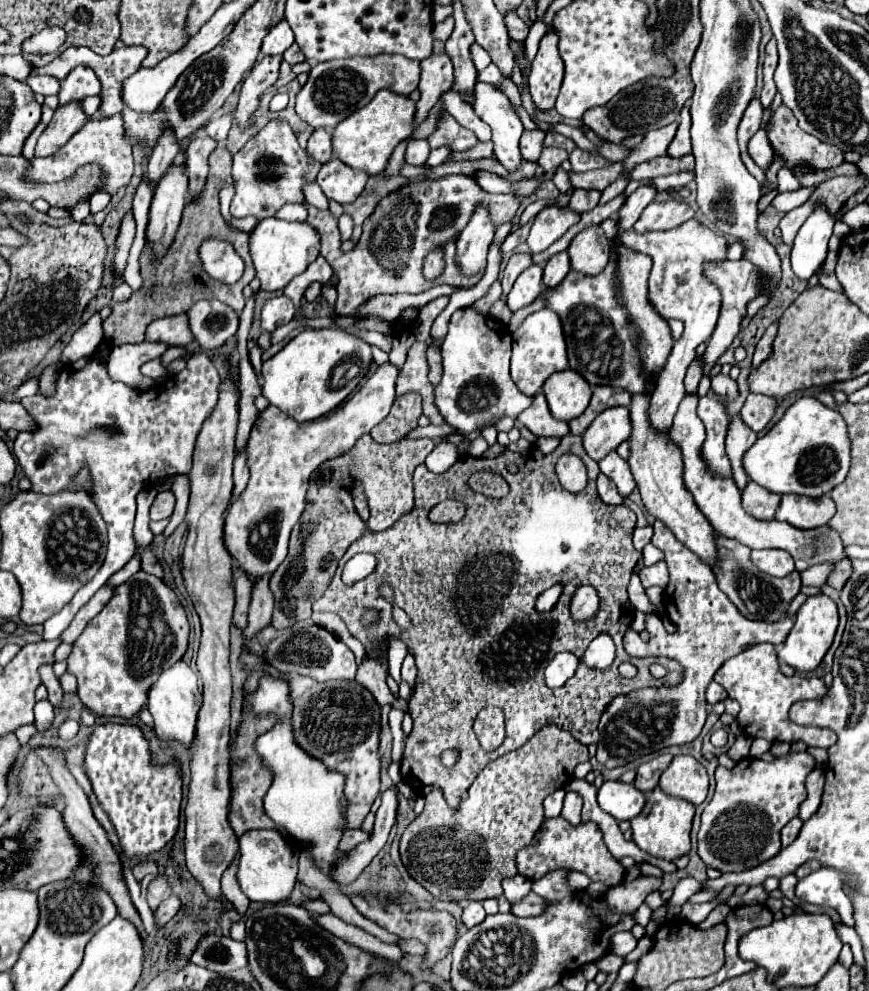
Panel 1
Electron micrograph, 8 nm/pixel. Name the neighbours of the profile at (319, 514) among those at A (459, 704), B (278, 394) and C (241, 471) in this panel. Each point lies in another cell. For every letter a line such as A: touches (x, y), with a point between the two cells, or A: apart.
A: touches (374, 531)
B: apart
C: apart

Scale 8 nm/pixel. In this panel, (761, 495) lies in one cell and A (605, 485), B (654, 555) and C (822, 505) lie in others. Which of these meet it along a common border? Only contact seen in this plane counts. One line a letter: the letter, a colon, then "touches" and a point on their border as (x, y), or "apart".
A: apart
B: apart
C: touches (777, 507)

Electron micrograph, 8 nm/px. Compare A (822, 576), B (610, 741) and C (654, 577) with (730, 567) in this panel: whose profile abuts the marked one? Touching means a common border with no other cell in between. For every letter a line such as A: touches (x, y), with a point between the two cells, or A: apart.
A: touches (800, 579)
B: touches (736, 606)
C: apart

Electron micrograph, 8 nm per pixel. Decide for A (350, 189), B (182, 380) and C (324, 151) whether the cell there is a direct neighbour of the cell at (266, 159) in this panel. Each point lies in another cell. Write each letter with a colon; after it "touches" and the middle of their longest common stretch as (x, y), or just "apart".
A: touches (318, 172)
B: apart
C: touches (311, 156)

